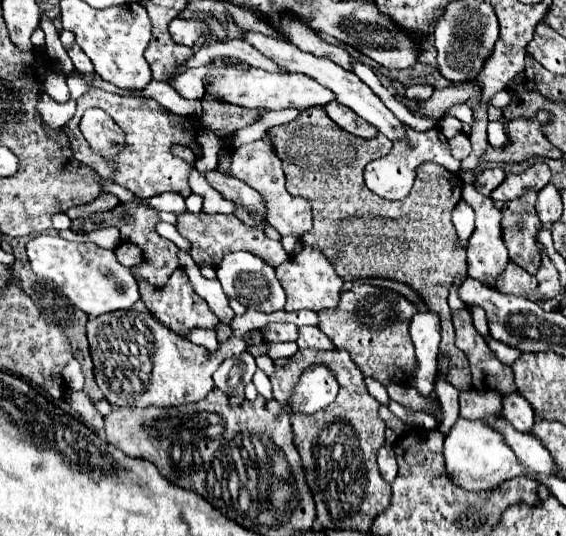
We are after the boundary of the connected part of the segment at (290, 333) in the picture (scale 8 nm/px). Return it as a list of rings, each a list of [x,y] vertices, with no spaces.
[[[269,323],[261,329],[263,337],[269,341],[295,341],[297,327],[293,323]]]

